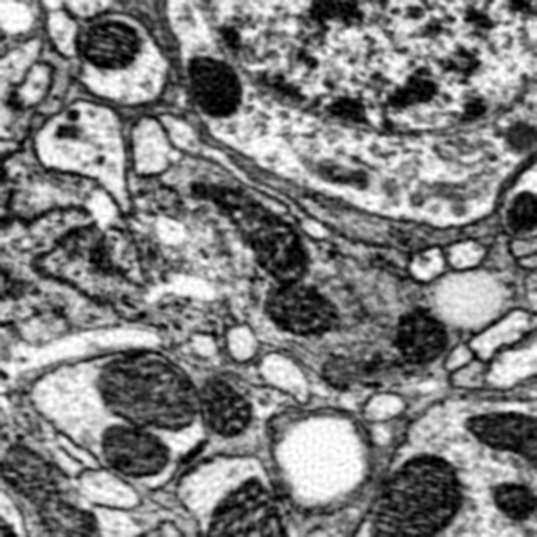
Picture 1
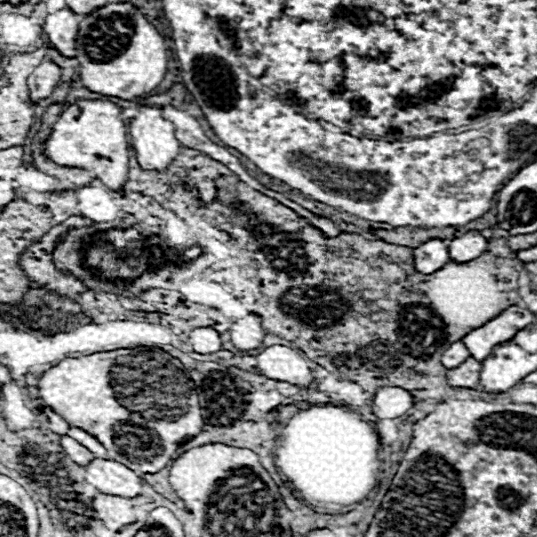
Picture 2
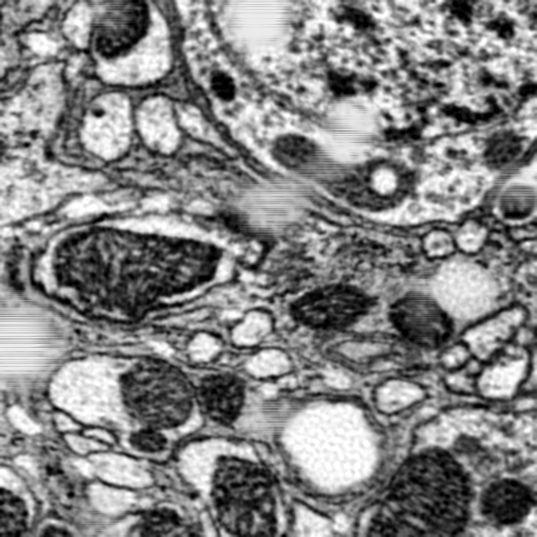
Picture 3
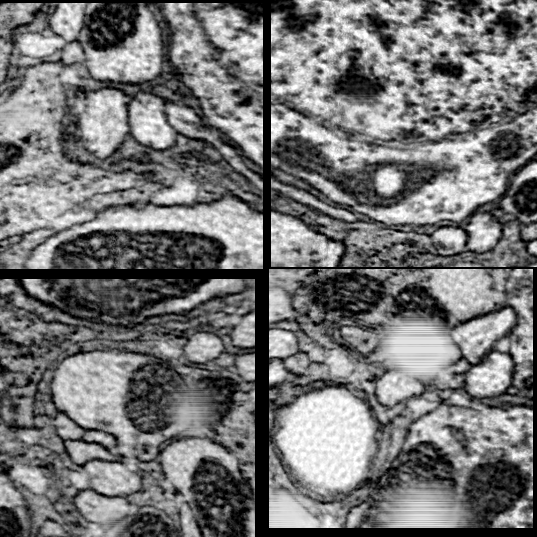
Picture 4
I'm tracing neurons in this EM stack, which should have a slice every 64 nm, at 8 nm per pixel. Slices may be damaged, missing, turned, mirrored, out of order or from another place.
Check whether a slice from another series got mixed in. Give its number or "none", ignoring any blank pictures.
none

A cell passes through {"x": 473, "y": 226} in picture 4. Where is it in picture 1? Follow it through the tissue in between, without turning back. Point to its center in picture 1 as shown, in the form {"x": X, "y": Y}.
{"x": 465, "y": 255}

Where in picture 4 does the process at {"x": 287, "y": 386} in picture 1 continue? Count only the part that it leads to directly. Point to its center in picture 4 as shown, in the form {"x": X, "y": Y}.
{"x": 277, "y": 344}

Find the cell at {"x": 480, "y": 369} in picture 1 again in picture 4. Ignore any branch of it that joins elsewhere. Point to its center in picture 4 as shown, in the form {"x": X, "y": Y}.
{"x": 450, "y": 378}

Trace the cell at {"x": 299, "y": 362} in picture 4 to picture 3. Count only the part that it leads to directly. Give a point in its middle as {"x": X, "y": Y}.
{"x": 287, "y": 382}

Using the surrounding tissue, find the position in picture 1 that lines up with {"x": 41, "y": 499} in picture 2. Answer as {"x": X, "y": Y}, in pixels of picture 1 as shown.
{"x": 30, "y": 506}

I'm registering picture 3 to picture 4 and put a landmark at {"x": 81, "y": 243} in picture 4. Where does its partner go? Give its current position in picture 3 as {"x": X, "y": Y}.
{"x": 77, "y": 243}

